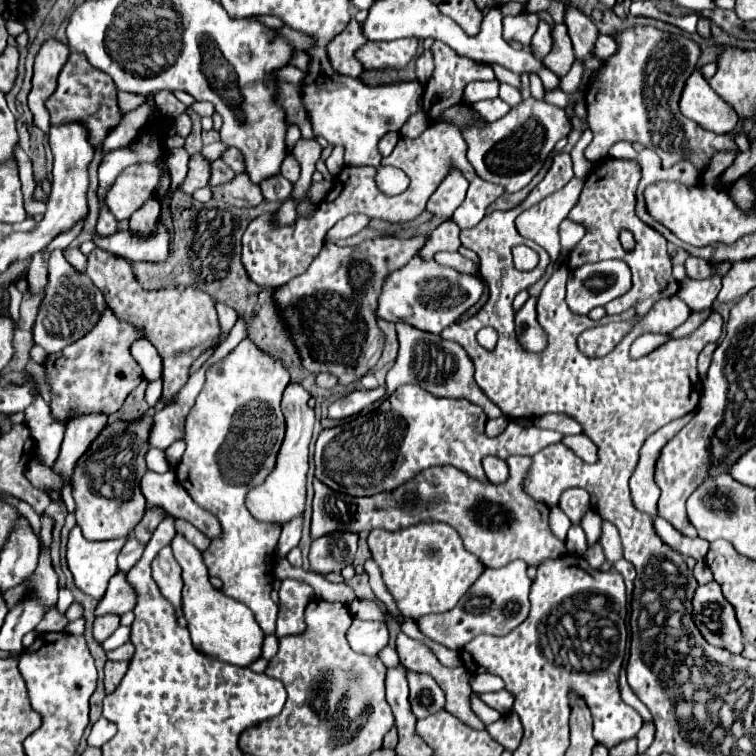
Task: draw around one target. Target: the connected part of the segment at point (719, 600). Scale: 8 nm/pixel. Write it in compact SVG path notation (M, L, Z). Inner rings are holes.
M716 582L698 586L692 606L692 620L708 644L720 646L732 654L742 652L742 632L734 616L734 608L724 598Z

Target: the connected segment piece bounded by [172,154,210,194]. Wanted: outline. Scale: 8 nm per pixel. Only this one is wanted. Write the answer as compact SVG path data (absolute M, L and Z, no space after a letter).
M200 154L192 156L188 162L188 174L184 178L184 182L172 190L172 192L184 192L184 194L192 194L198 188L204 188L208 184L210 178L210 162L204 160Z

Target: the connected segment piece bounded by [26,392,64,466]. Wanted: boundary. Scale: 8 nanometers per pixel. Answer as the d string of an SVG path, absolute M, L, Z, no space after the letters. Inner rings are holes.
M34 392L34 402L26 408L26 416L30 418L30 422L26 422L26 426L30 428L32 438L36 442L38 458L46 466L52 466L58 456L62 438L64 438L64 426L54 422L54 418L50 416L48 404L42 400L42 396L38 392Z

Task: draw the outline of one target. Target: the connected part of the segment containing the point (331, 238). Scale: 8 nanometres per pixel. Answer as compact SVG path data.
M350 214L350 216L342 218L340 222L336 222L336 224L328 230L326 242L338 242L338 240L350 238L350 236L358 234L366 224L368 224L368 216L362 216L362 214Z

